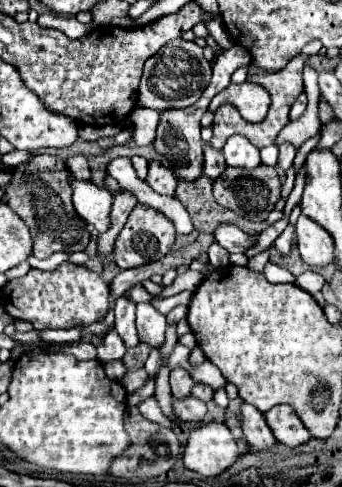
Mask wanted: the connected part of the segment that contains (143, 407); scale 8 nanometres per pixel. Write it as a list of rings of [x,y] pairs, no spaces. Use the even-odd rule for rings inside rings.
[[[154,396],[142,400],[142,402],[138,404],[138,410],[140,410],[140,414],[146,416],[148,420],[158,422],[158,424],[162,424],[162,426],[166,426],[166,428],[172,428],[172,422],[162,414],[162,410],[160,410],[160,406],[158,406],[158,402],[156,402]]]

